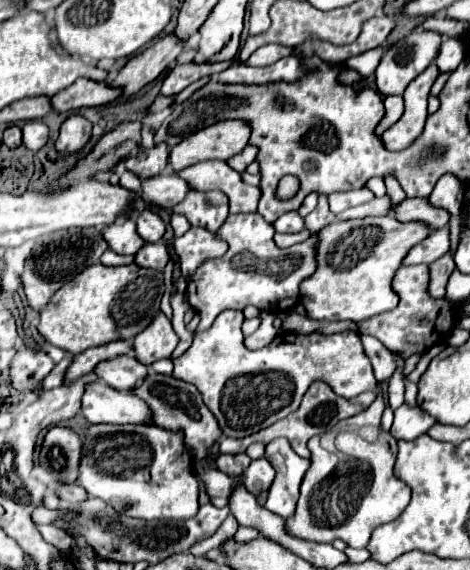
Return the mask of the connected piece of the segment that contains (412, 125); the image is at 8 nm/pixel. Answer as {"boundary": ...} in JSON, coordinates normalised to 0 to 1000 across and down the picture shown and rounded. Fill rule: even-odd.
{"boundary":[[[915,112],[898,130],[885,133],[885,154],[864,154],[857,165],[860,200],[813,239],[813,249],[826,263],[864,263],[898,233],[911,204],[915,151],[923,147],[928,133],[932,119],[928,112]]]}

